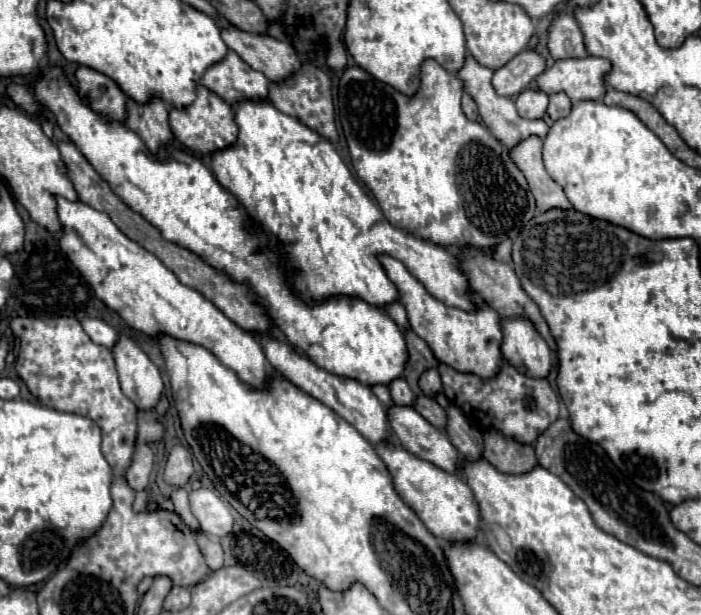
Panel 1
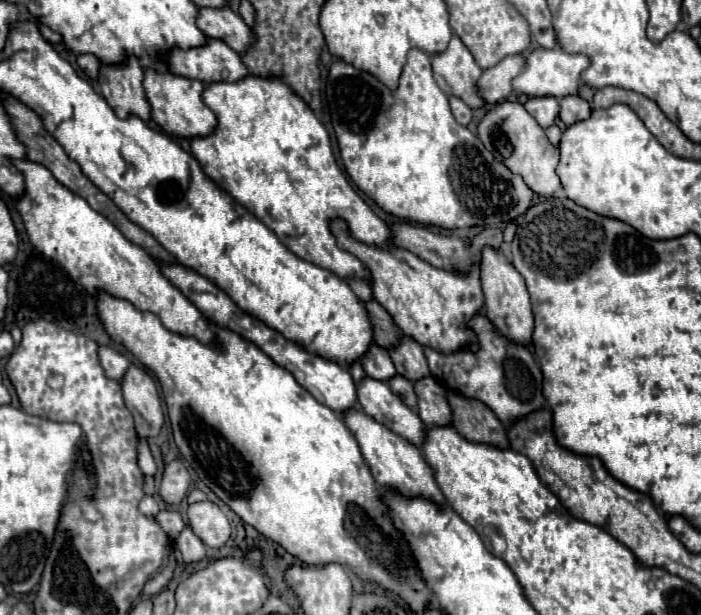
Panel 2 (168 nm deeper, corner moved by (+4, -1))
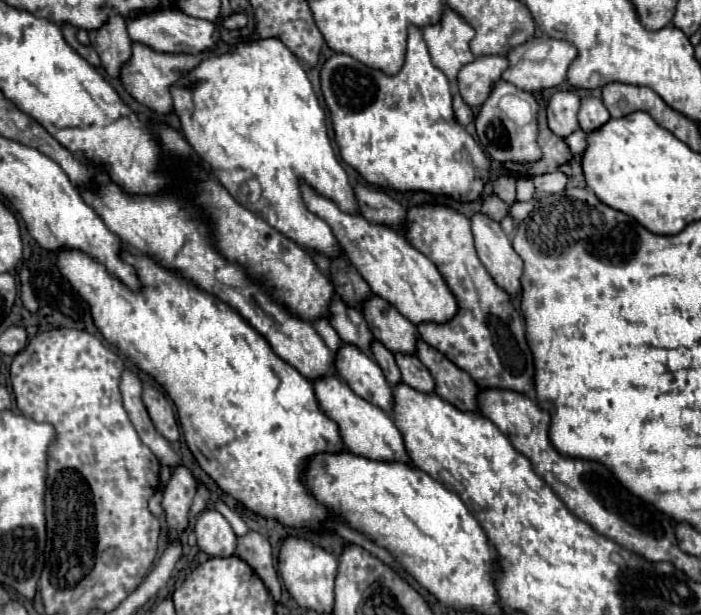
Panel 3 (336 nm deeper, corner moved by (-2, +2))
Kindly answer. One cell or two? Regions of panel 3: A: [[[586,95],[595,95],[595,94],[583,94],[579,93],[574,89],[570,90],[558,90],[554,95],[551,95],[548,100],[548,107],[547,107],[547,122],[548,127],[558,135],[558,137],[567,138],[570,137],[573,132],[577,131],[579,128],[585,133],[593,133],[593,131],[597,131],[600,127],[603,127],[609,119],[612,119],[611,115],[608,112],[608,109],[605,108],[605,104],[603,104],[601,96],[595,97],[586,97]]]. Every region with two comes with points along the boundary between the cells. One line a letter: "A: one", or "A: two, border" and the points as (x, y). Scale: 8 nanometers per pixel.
A: two, border (582, 95), (577, 112), (577, 120), (580, 127)

